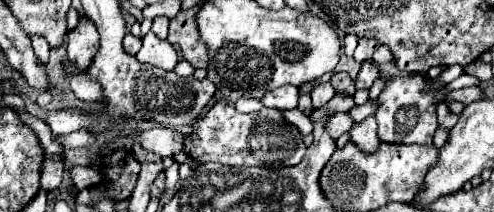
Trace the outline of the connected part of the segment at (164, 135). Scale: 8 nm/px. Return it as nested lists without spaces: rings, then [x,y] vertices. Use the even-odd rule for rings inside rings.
[[[158,127],[158,129],[150,129],[150,131],[142,131],[140,133],[140,143],[146,151],[158,153],[160,157],[168,157],[172,153],[178,153],[184,149],[184,135],[176,133],[168,127]]]

